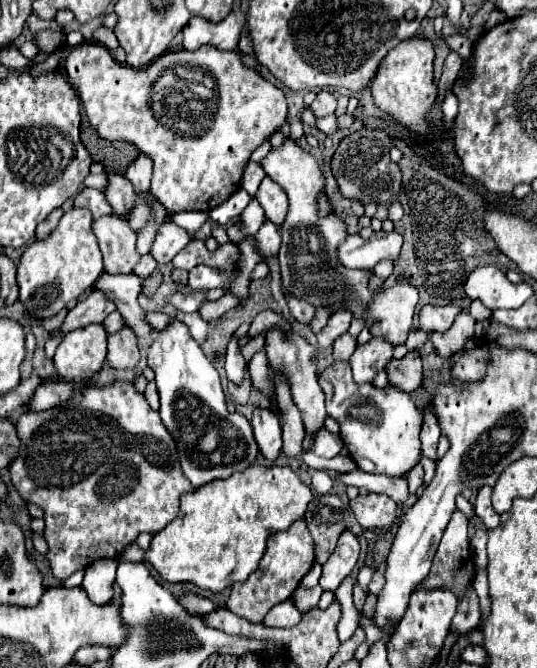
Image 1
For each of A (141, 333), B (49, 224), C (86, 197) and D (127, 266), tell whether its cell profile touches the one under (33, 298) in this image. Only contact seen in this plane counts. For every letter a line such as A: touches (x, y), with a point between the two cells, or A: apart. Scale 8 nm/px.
A: touches (96, 281)
B: touches (52, 229)
C: touches (86, 210)
D: touches (98, 245)

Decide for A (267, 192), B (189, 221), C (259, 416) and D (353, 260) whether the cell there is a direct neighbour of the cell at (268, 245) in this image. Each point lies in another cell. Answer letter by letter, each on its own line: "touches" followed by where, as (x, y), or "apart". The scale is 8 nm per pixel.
A: touches (272, 221)
B: apart
C: apart
D: apart

